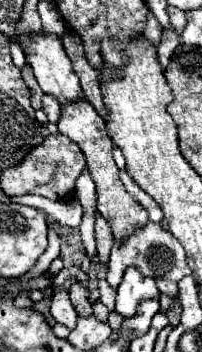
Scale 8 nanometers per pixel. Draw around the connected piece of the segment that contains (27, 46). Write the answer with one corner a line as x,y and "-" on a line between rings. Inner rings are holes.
40,31
38,35
22,35
22,37
18,37
18,45
24,49
26,61
32,67
34,77
36,77
36,81
42,87
44,93
56,97
60,103
80,99
80,93
82,93
80,81
78,81
78,77
72,69
72,61
66,55
62,39
58,35
52,35
52,33
46,33
46,31

